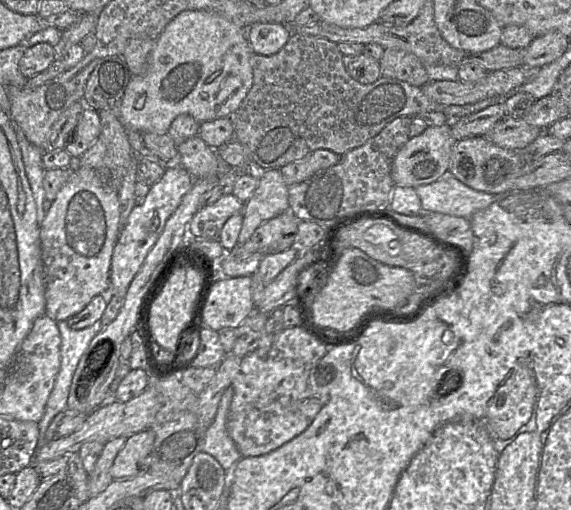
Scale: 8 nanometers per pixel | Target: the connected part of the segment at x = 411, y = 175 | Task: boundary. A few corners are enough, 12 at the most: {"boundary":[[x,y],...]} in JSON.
{"boundary":[[451,122],[428,126],[394,157],[395,186],[431,184],[449,171]]}

